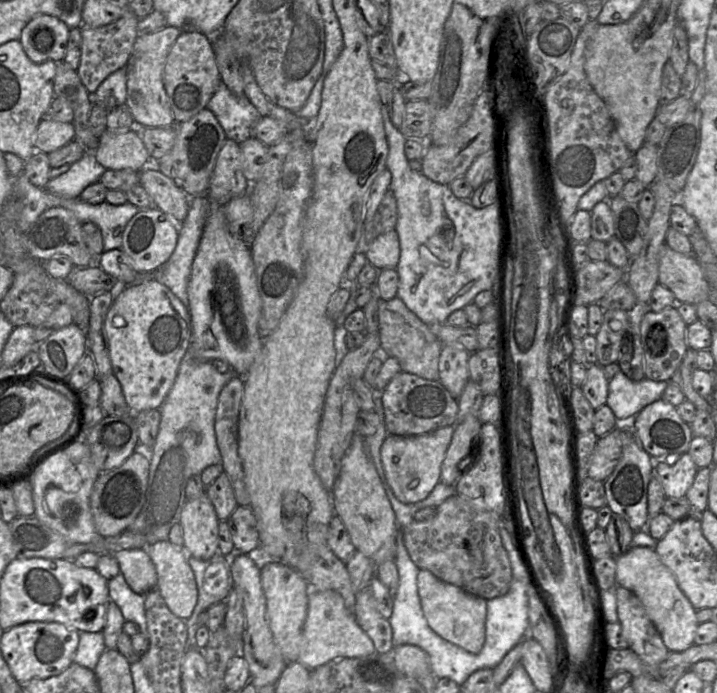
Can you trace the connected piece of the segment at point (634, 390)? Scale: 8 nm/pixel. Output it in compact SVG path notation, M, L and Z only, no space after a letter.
M620 369L609 381L608 397L605 405L611 408L620 423L629 423L643 408L661 399L667 385L668 381L653 381L648 378L633 381Z

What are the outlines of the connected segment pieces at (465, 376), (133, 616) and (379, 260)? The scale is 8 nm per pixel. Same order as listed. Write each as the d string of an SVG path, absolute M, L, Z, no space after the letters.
M443 345L439 363L439 382L456 400L470 380L468 359L470 352L452 345Z
M122 573L108 580L110 600L120 609L125 621L139 626L139 631L148 637L144 599L145 594L134 592L127 584Z
M395 229L379 235L365 248L368 262L379 271L396 268L400 258L399 236Z

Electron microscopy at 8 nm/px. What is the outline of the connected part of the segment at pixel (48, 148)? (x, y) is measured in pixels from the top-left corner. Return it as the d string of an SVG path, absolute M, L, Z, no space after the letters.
M43 118L34 137L36 151L49 154L75 138L73 123L64 123Z

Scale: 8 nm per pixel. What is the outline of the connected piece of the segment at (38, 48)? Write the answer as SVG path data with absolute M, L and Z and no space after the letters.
M37 15L22 29L19 41L28 58L36 64L62 62L67 52L70 30L57 17Z

